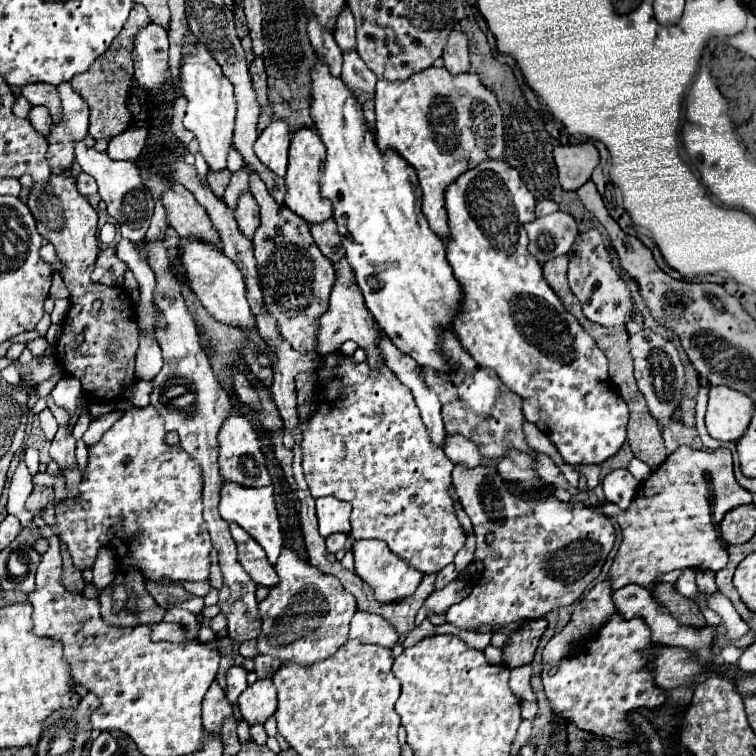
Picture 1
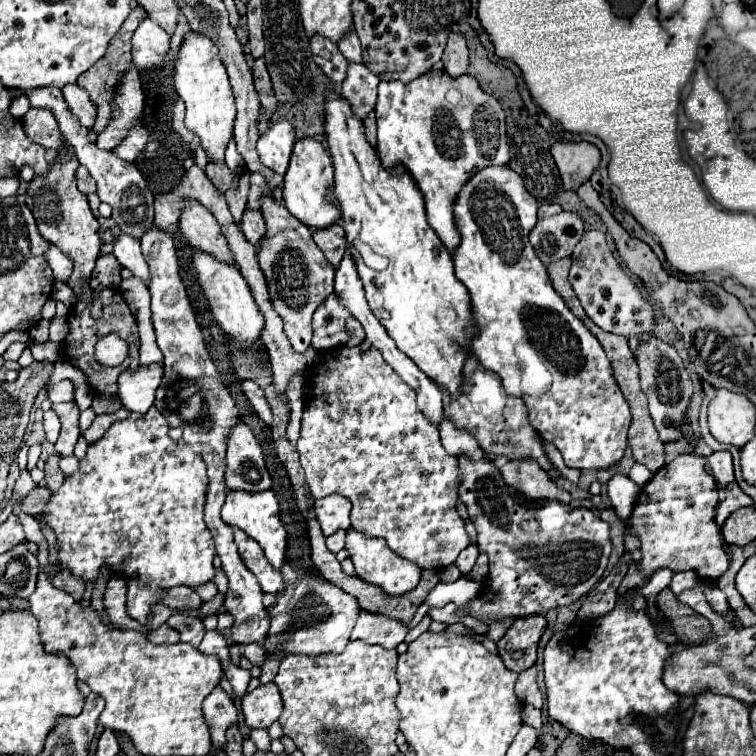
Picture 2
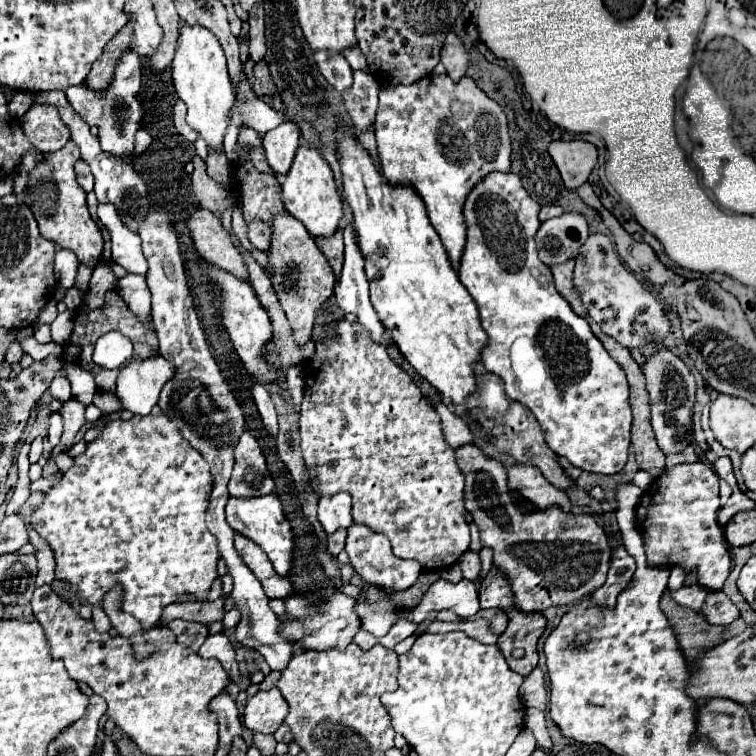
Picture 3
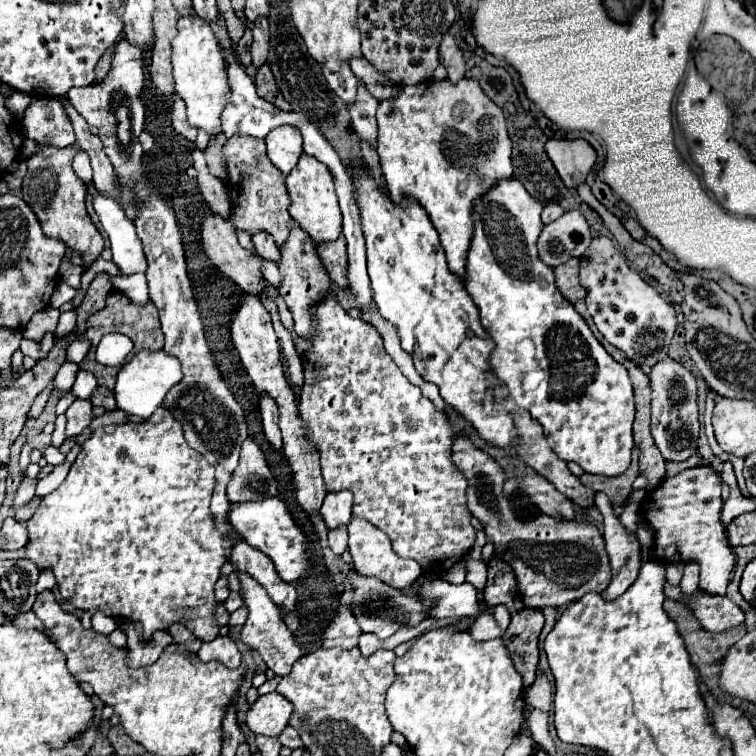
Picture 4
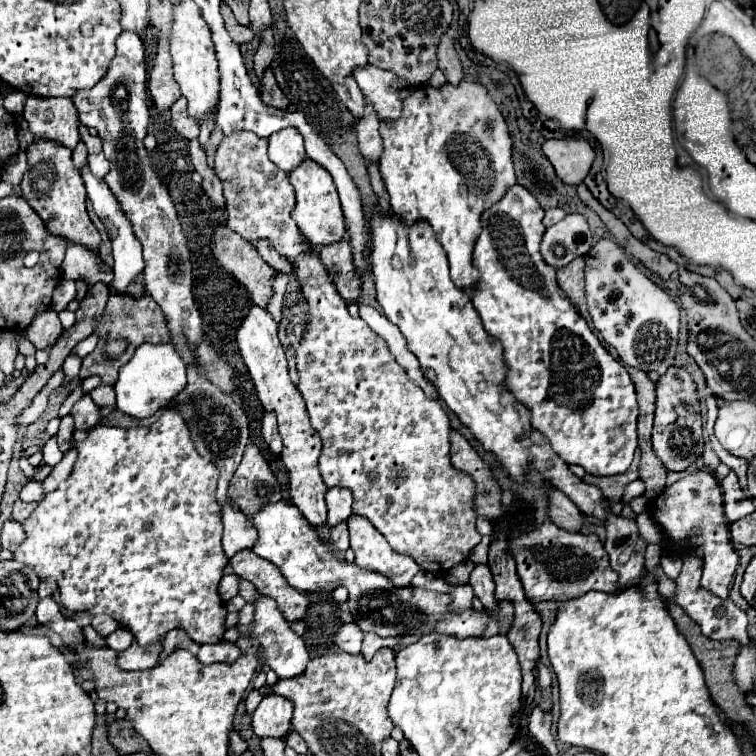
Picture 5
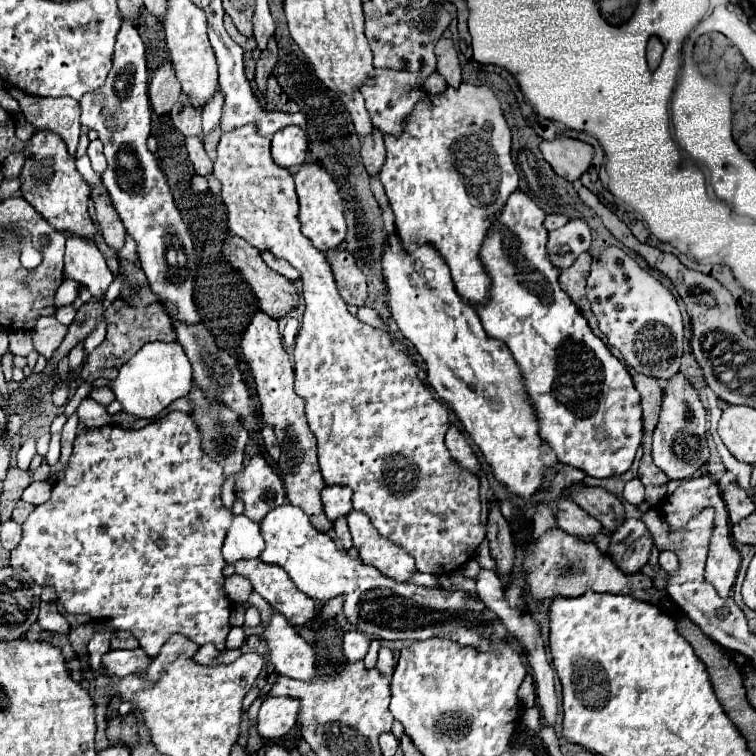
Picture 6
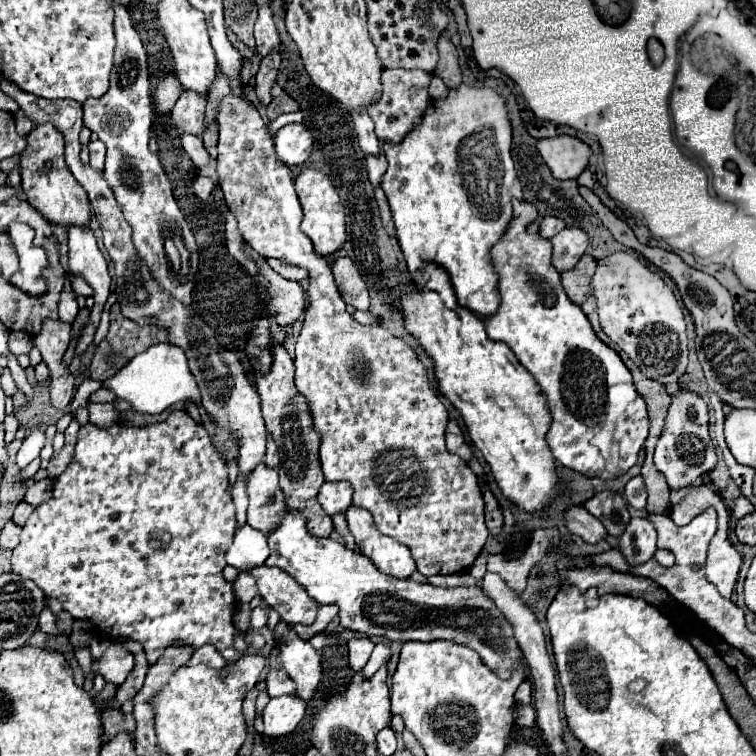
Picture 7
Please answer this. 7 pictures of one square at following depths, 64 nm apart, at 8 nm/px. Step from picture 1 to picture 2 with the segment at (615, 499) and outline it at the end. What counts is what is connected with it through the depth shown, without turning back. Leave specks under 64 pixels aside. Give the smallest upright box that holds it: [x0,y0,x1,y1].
[608,474,640,522]

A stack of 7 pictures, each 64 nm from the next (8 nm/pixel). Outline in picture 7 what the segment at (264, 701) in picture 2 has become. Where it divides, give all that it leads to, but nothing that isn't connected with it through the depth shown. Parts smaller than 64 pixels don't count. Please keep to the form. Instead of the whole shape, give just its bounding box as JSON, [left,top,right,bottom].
[264,696,306,736]

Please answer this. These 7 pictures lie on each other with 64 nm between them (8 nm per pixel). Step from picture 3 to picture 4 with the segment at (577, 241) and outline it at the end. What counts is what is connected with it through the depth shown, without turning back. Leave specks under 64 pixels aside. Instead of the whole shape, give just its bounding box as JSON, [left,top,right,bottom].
[538,210,592,266]

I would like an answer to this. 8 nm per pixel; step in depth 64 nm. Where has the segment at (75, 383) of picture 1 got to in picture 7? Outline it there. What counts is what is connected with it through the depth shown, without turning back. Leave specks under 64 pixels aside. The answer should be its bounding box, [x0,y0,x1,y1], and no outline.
[68,226,110,354]

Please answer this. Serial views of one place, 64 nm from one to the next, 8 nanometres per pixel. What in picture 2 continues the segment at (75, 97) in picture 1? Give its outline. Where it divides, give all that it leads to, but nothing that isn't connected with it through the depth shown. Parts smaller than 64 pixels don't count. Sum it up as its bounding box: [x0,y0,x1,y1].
[62,84,96,128]

